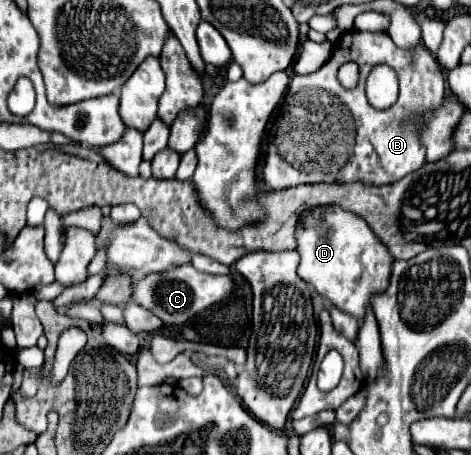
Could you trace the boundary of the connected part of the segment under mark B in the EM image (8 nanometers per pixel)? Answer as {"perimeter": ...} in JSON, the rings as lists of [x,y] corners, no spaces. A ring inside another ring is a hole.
{"perimeter":[[[352,30],[352,32],[346,32],[346,34],[342,36],[342,40],[336,44],[330,60],[328,60],[320,70],[316,70],[316,72],[312,72],[312,74],[308,74],[308,76],[294,76],[292,82],[290,82],[290,86],[288,86],[284,104],[280,106],[280,110],[278,110],[278,114],[276,114],[278,118],[274,118],[274,124],[272,124],[272,130],[270,130],[270,136],[268,136],[270,146],[272,146],[274,150],[266,150],[266,158],[264,158],[264,166],[262,166],[262,182],[264,182],[264,186],[266,186],[266,188],[272,188],[272,190],[282,190],[282,188],[294,188],[294,186],[298,186],[298,184],[320,184],[320,182],[328,182],[328,184],[330,184],[330,182],[358,182],[358,180],[364,182],[364,184],[382,186],[382,184],[398,182],[400,178],[404,178],[404,176],[410,174],[412,170],[420,168],[420,166],[426,162],[426,160],[424,160],[426,148],[424,148],[422,142],[420,142],[420,128],[426,124],[424,116],[426,116],[428,112],[434,112],[434,110],[442,104],[442,100],[444,100],[444,96],[446,96],[446,84],[444,84],[444,74],[442,74],[436,58],[434,58],[432,54],[428,54],[428,50],[424,50],[424,46],[418,46],[414,54],[416,54],[416,60],[412,62],[412,58],[410,58],[412,52],[400,50],[400,48],[392,42],[392,38],[388,38],[388,34],[384,34],[384,32],[358,32],[358,30]],[[344,62],[356,62],[358,68],[360,68],[358,86],[352,88],[352,90],[342,88],[342,84],[338,82],[338,68],[340,68]],[[376,64],[388,64],[388,66],[392,66],[392,68],[398,72],[398,78],[400,78],[400,96],[398,96],[398,102],[396,102],[392,108],[388,108],[388,110],[376,110],[376,108],[372,108],[372,106],[368,104],[368,100],[366,100],[366,94],[364,94],[366,76],[368,76],[368,72],[372,70],[372,66],[376,66]],[[412,116],[418,116],[418,124],[416,124],[416,122],[408,122]],[[352,120],[354,120],[354,126],[356,126],[354,144],[352,144]]]}

